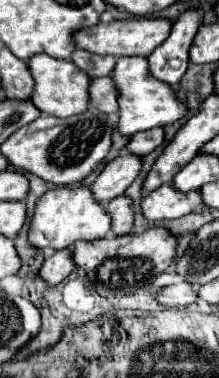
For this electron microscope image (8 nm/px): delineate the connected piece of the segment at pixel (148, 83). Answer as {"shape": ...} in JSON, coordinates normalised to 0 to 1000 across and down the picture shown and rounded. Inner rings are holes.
{"shape":[[[553,151],[516,188],[516,214],[543,235],[543,352],[616,357],[626,347],[671,347],[699,336],[753,336],[790,320],[836,315],[863,288],[808,241],[726,209],[680,198],[671,151]]]}

